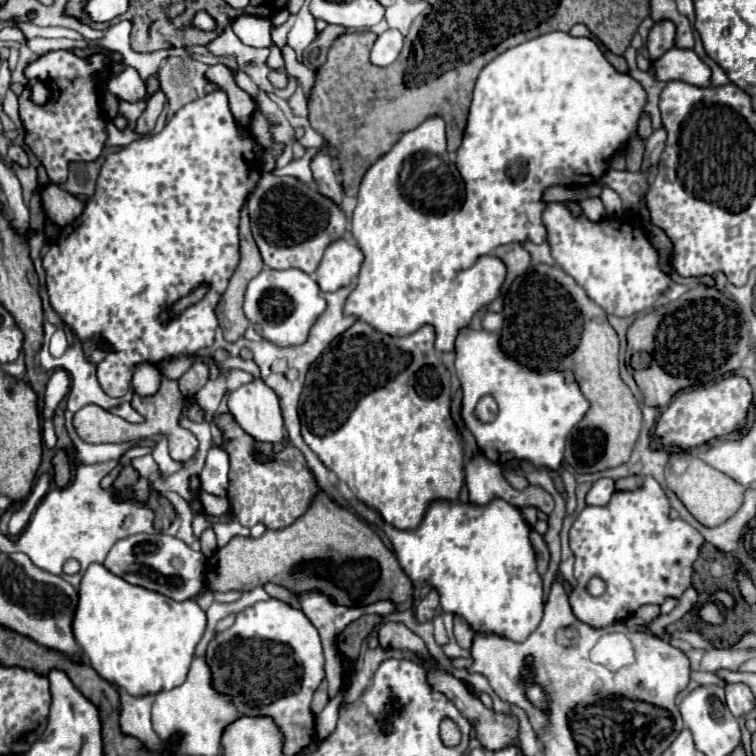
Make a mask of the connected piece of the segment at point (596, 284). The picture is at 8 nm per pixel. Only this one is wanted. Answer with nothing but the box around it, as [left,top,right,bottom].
[542,202,672,318]

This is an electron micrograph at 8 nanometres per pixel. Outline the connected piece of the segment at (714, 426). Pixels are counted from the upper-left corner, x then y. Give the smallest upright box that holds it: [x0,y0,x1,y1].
[654,376,754,450]

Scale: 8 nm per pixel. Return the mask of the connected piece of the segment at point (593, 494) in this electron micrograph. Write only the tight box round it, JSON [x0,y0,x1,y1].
[586,478,616,506]

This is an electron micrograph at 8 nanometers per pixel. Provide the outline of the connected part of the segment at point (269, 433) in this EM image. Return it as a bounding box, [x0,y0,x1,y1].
[228,376,284,448]

